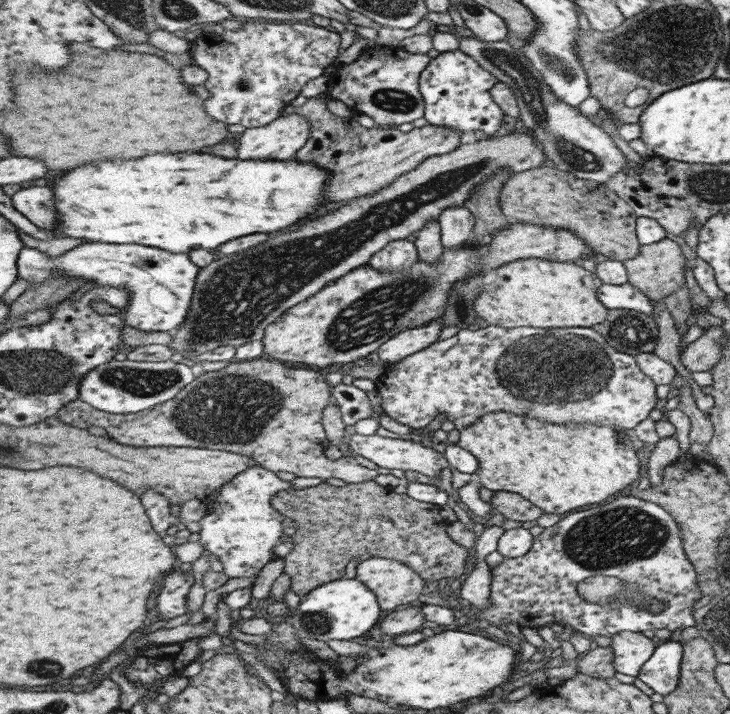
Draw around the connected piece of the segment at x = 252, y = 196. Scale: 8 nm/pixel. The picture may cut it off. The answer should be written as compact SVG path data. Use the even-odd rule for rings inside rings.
M153 154L147 158L139 160L109 160L109 162L93 162L87 166L79 166L75 170L69 170L65 176L55 180L53 192L55 192L55 206L59 214L59 224L55 230L55 238L83 238L89 242L107 242L107 244L145 244L145 246L159 246L163 250L171 252L191 252L195 248L217 248L233 238L241 238L247 234L255 232L277 232L283 228L289 228L303 220L309 214L315 214L317 208L321 208L321 198L323 198L323 186L325 178L329 178L329 170L313 164L313 162L299 162L298 158L289 160L225 160L213 154Z

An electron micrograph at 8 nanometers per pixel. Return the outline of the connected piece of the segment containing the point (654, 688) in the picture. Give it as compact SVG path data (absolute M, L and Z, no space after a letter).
M677 639L659 641L636 678L653 693L666 696L677 687L681 658L682 646Z

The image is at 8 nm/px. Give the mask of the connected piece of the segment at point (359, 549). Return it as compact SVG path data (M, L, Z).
M374 480L355 484L345 483L342 487L331 486L323 481L303 489L291 488L279 492L273 503L275 509L279 509L285 517L293 519L296 523L296 527L289 532L287 538L293 544L293 549L284 559L286 574L291 579L290 589L301 597L321 585L343 579L351 558L363 554L404 562L418 571L430 586L443 578L456 580L458 576L467 572L471 552L449 536L447 515L440 505L425 504L411 495L397 494L395 512L395 490L380 486Z

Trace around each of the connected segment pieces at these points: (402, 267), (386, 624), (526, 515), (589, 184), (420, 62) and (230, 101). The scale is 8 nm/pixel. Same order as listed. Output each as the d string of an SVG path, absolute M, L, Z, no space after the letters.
M411 240L391 241L383 249L371 258L369 265L381 273L399 273L415 267L421 260L420 251Z
M409 606L407 609L386 613L378 627L384 634L395 638L408 632L421 631L425 620L427 620L427 617L423 613L423 607Z
M494 491L491 499L492 506L508 519L519 522L538 520L544 515L544 510L535 503L527 500L522 494L505 491Z
M545 164L521 174L510 174L505 188L500 198L502 210L514 222L567 230L604 259L623 262L635 258L640 250L636 240L636 215L615 192L606 190L603 183L578 179L570 172Z
M367 46L352 63L341 64L328 74L327 95L341 100L352 114L366 114L381 126L415 122L426 114L420 80L431 61L427 54L415 54L403 46Z
M245 22L236 30L224 30L221 34L203 33L200 38L190 42L192 62L195 60L201 68L207 70L207 90L213 98L207 100L207 110L211 116L227 124L240 124L245 128L257 128L271 124L280 117L279 112L287 108L302 94L303 87L323 76L323 70L336 62L343 46L342 34L333 29L310 26L301 22Z

